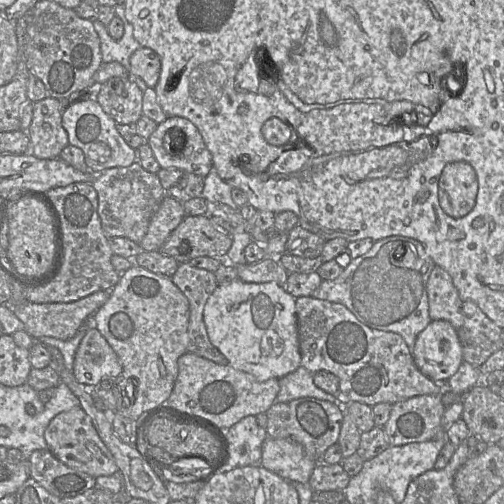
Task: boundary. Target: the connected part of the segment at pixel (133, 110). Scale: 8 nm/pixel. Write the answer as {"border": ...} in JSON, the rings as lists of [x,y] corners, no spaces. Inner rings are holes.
{"border":[[[133,76],[112,78],[94,90],[94,98],[117,124],[136,123],[143,115],[143,92]]]}

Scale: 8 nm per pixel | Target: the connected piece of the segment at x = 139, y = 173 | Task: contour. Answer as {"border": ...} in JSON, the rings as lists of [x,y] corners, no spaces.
{"border":[[[138,161],[127,167],[115,167],[94,175],[92,186],[98,196],[98,215],[108,238],[123,237],[140,244],[150,220],[166,196],[155,173],[146,171]]]}

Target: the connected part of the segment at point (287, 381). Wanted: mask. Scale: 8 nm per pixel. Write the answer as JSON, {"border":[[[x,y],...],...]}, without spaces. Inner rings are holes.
{"border":[[[300,366],[295,371],[279,379],[279,392],[276,402],[284,403],[304,397],[313,397],[339,404],[336,397],[314,384],[312,373]]]}

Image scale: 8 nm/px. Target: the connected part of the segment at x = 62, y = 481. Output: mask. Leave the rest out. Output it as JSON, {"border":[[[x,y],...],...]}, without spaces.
{"border":[[[48,449],[35,450],[29,457],[30,477],[58,498],[72,498],[96,486],[96,478],[58,460]]]}

